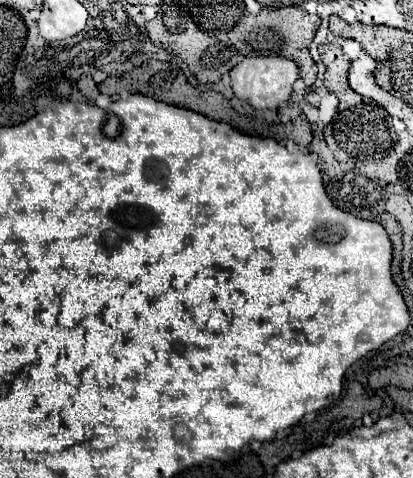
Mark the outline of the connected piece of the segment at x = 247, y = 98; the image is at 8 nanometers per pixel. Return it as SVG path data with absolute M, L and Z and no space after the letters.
M249 58L239 62L231 72L231 88L235 96L247 104L251 104L255 110L275 110L291 96L291 86L299 78L297 66L289 58Z

